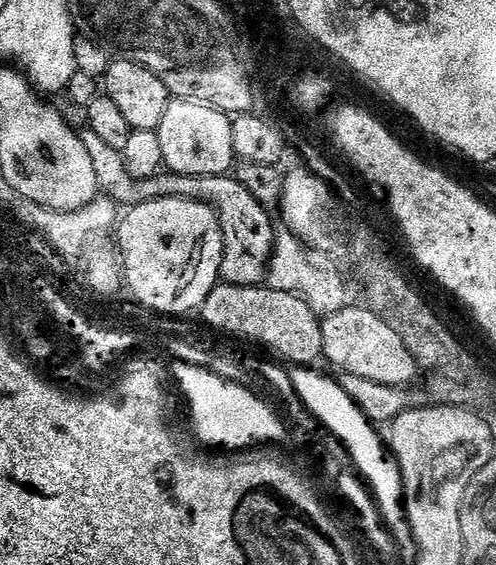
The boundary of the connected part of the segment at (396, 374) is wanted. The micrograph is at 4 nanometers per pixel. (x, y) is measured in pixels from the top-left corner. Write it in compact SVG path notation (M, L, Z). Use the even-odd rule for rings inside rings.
M348 304L340 312L321 319L325 361L338 366L339 371L356 372L356 376L364 376L364 380L395 388L409 387L409 382L420 373L420 367L393 325L381 317L385 318L377 309L365 310Z

